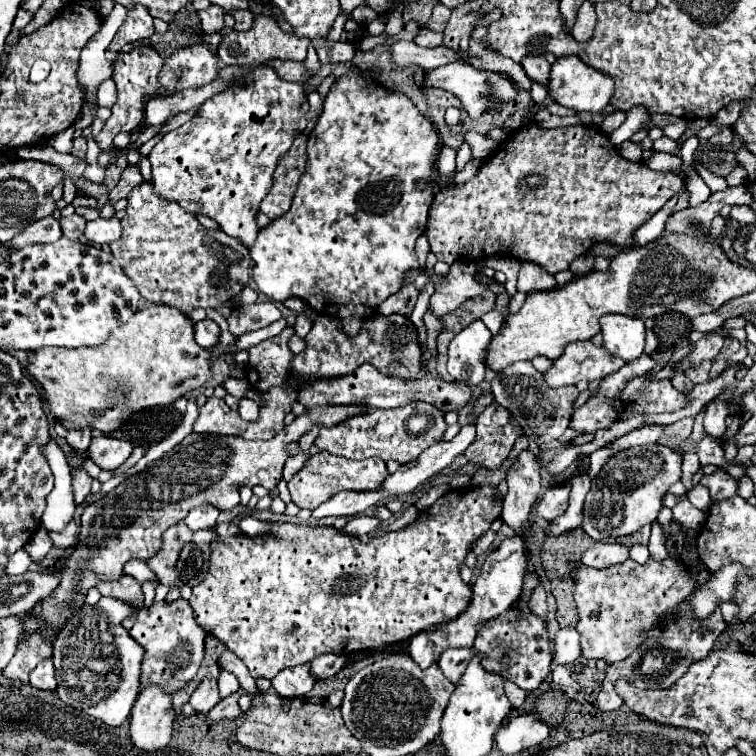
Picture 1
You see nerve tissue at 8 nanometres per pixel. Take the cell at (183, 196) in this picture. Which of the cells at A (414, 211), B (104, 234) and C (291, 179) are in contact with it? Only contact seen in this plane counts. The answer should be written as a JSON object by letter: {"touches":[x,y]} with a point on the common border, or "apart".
{"A":{"touches":[255,238]},"B":"apart","C":{"touches":[274,170]}}

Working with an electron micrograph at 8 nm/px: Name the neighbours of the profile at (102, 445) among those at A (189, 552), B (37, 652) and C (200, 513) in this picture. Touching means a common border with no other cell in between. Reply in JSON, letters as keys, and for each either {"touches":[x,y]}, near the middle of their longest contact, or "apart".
{"A":"apart","B":"apart","C":"apart"}

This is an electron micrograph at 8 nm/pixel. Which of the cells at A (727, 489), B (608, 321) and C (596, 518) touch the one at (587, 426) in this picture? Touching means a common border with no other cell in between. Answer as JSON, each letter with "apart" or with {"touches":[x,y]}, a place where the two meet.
{"A":"apart","B":{"touches":[635,359]},"C":"apart"}

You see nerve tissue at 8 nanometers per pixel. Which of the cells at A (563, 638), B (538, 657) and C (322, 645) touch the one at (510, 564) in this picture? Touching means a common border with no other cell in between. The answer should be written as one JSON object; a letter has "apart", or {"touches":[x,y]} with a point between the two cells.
{"A":"apart","B":{"touches":[488,622]},"C":{"touches":[451,619]}}

